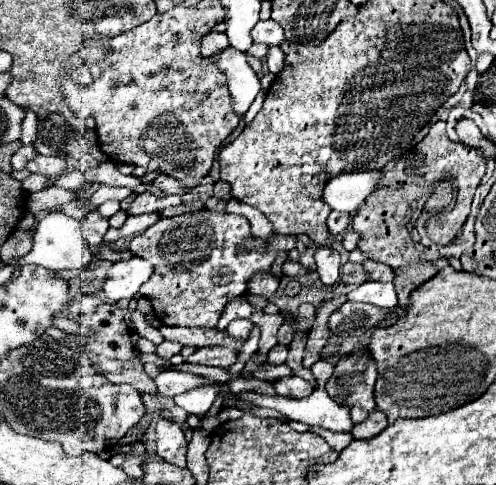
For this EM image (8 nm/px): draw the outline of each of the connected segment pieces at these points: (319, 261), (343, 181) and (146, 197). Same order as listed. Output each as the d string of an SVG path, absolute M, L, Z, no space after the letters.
M316 250L316 266L322 284L336 284L340 270L340 254L336 250Z
M344 172L324 184L322 200L338 212L354 212L380 182L380 172Z
M136 194L134 202L130 204L130 208L126 210L130 216L138 216L138 214L150 214L150 212L160 212L168 206L178 206L182 204L180 196L166 196L166 198L158 198L154 194Z

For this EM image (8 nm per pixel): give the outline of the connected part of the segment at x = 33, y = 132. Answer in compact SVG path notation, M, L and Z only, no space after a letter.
M22 107L26 112L25 119L22 123L22 136L20 142L22 144L33 144L37 138L37 118L36 114L29 108Z

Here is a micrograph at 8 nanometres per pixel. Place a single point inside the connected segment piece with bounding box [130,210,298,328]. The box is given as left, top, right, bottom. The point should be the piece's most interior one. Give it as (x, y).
(198, 266)

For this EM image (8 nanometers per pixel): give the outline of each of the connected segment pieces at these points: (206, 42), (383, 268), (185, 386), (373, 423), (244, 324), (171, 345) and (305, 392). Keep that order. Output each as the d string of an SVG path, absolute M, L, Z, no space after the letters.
M211 32L202 38L201 54L209 57L215 52L227 48L229 45L225 33Z
M366 260L366 262L364 262L364 268L366 268L366 272L370 274L370 280L376 280L376 282L394 280L394 272L392 272L392 268L386 266L386 264L380 264L380 262L374 262L374 260Z
M162 370L156 378L156 388L158 388L158 396L178 396L182 392L188 392L196 386L202 386L202 384L208 384L210 380L206 378L200 378L200 376L194 376L194 374L188 374L188 372L174 372L174 370Z
M374 410L364 422L360 422L360 424L356 424L354 426L354 438L374 438L374 436L378 436L378 432L380 430L384 430L388 426L388 420L386 420L386 416L384 416L384 412L380 412L380 410Z
M232 320L228 326L226 326L226 332L232 336L232 338L238 338L238 340L248 340L250 336L250 330L254 328L254 324L250 320Z
M164 340L160 346L158 346L158 350L156 350L156 354L160 356L160 358L172 358L174 354L178 354L182 350L182 344L178 344L178 342L170 342L170 340Z
M288 376L288 378L278 378L274 382L274 388L280 396L310 396L314 392L312 384L308 384L306 380L298 378L298 376Z

